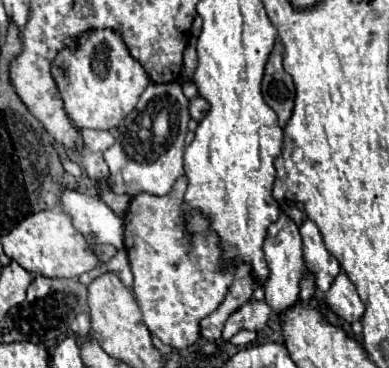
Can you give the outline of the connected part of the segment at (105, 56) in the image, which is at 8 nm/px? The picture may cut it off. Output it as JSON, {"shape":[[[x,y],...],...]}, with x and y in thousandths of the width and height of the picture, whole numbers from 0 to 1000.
{"shape":[[[237,82],[206,98],[195,136],[159,136],[139,163],[144,212],[165,299],[195,348],[288,353],[355,283],[360,255],[386,228],[370,185],[329,147],[314,103],[293,82]]]}

